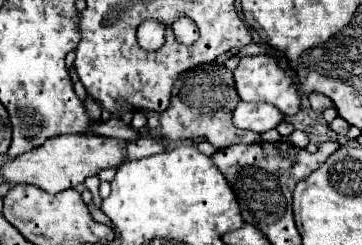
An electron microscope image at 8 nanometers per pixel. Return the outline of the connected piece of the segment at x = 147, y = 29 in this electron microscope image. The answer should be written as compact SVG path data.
M145 20L136 32L138 44L146 51L157 51L165 41L166 26L155 20Z

